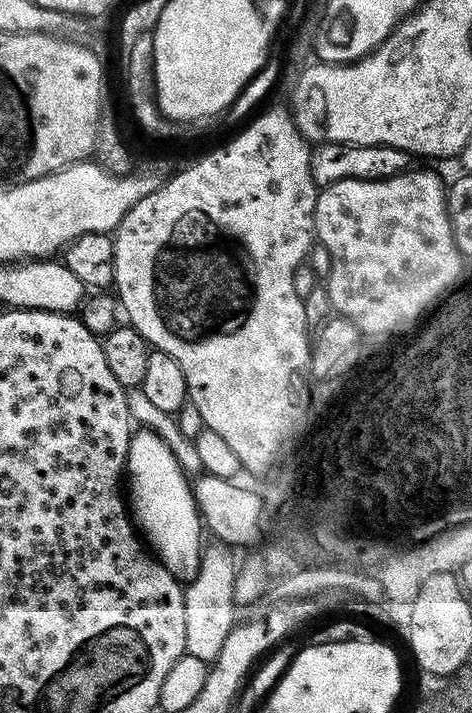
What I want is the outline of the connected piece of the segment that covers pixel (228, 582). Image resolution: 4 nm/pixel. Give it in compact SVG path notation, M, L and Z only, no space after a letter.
M212 540L201 549L199 572L187 583L184 591L186 648L185 653L192 657L202 658L211 663L224 644L229 632L237 621L238 610L234 599L234 583L236 581L238 563L235 552L224 541Z

